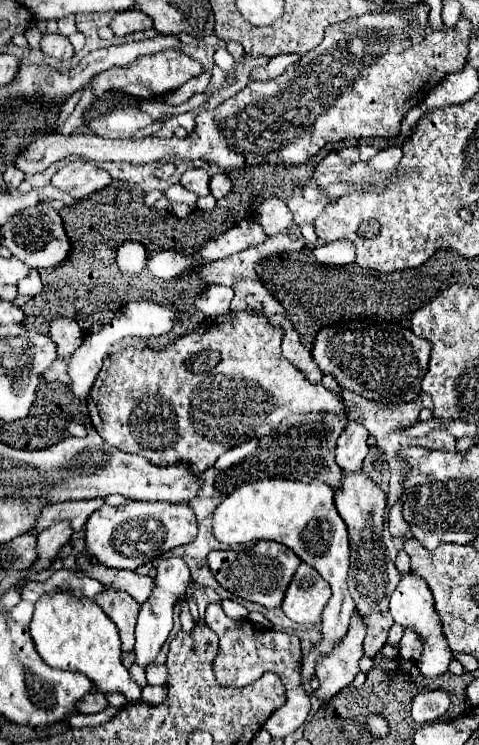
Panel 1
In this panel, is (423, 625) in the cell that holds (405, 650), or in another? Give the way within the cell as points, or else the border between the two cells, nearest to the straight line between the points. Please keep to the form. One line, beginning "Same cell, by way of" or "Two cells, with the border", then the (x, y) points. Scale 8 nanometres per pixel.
Two cells, with the border (405, 629), (410, 629), (416, 632), (416, 634), (419, 636), (420, 642), (422, 643), (422, 655), (421, 657), (419, 657), (419, 660), (417, 661)

